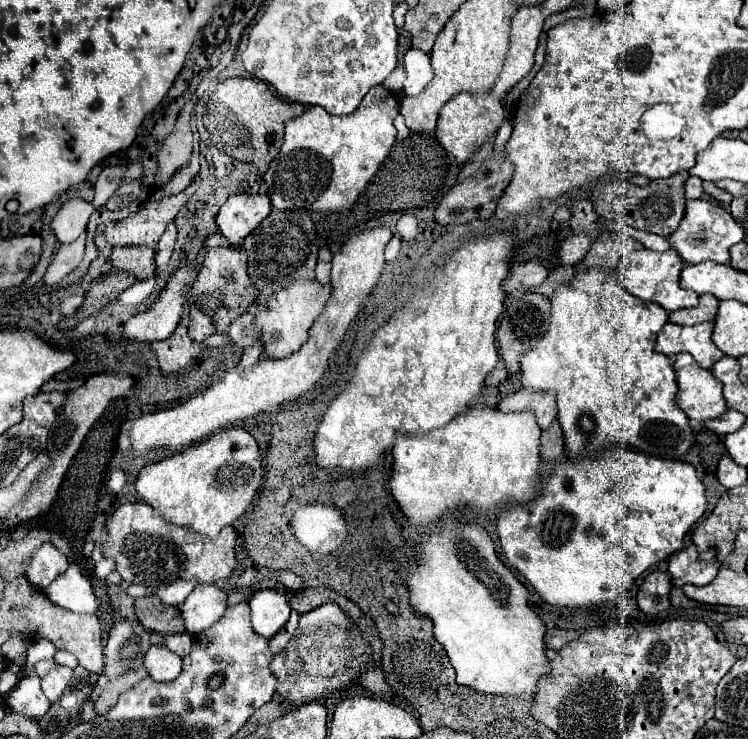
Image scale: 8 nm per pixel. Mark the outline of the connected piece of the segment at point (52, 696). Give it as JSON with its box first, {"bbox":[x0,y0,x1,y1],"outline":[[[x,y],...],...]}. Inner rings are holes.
{"bbox":[42,665,72,703],"outline":[[[56,665],[46,677],[42,677],[42,691],[44,691],[44,695],[48,697],[50,703],[60,699],[62,691],[66,689],[70,679],[72,679],[72,669],[60,667],[60,665]]]}

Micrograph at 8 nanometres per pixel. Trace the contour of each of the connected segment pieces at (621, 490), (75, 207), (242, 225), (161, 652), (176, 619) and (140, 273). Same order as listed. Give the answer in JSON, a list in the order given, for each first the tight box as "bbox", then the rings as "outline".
[{"bbox":[498,449,706,607],"outline":[[[607,449],[600,459],[584,459],[576,463],[566,463],[560,469],[554,471],[542,493],[538,493],[532,501],[520,505],[520,507],[506,507],[498,513],[498,535],[504,557],[510,561],[514,569],[518,569],[526,581],[540,593],[544,601],[548,601],[554,607],[588,607],[588,605],[600,605],[615,601],[618,597],[624,596],[634,585],[634,579],[640,577],[644,571],[648,571],[654,563],[670,557],[674,551],[680,551],[684,547],[682,539],[690,531],[690,527],[704,515],[706,511],[706,495],[704,485],[698,481],[696,471],[690,463],[682,461],[668,461],[650,457],[638,451],[620,451],[620,449]]]},{"bbox":[52,199,96,243],"outline":[[[70,199],[66,201],[56,217],[52,219],[52,229],[60,243],[74,243],[88,225],[90,215],[96,211],[92,203],[86,203],[84,199]]]},{"bbox":[216,195,270,247],"outline":[[[230,195],[216,215],[218,229],[228,237],[232,247],[240,247],[264,217],[270,213],[266,195]]]},{"bbox":[144,645,182,681],"outline":[[[152,645],[144,655],[144,667],[156,681],[172,681],[182,671],[182,659],[164,645]]]},{"bbox":[134,595,184,635],"outline":[[[156,595],[140,597],[134,601],[138,621],[148,629],[156,631],[160,635],[172,635],[172,633],[184,633],[184,619],[180,615],[178,607],[168,607],[166,603],[160,603]]]},{"bbox":[110,247,154,279],"outline":[[[116,247],[110,255],[110,263],[118,271],[126,271],[136,275],[136,279],[152,279],[154,265],[154,249],[150,247]]]}]

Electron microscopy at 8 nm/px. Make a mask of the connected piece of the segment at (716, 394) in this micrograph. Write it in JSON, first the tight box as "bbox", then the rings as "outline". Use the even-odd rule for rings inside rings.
{"bbox":[674,353,728,421],"outline":[[[678,353],[674,357],[674,371],[678,377],[678,407],[692,421],[718,419],[728,411],[722,383],[712,375],[712,371],[702,369],[690,353]]]}

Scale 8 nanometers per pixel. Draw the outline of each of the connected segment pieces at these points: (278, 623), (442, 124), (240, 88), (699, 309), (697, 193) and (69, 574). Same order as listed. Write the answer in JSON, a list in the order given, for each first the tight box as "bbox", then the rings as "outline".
[{"bbox":[248,589,290,639],"outline":[[[260,589],[248,601],[254,631],[266,639],[274,637],[290,617],[288,597],[274,589]]]},{"bbox":[436,93,504,163],"outline":[[[462,93],[462,95],[452,97],[442,107],[440,119],[438,119],[438,127],[436,127],[436,137],[438,137],[440,145],[458,163],[468,163],[480,151],[484,141],[490,135],[494,135],[494,131],[500,129],[502,123],[504,123],[504,109],[502,109],[502,103],[496,99],[496,95],[492,95],[492,93],[484,93],[484,95]]]},{"bbox":[202,79,304,173],"outline":[[[226,79],[216,85],[212,97],[208,97],[206,111],[202,115],[204,127],[210,133],[210,141],[230,155],[232,159],[254,163],[258,173],[270,165],[270,161],[278,155],[284,137],[284,121],[294,119],[304,113],[304,105],[282,101],[272,95],[266,83],[258,79]]]},{"bbox":[668,295,718,325],"outline":[[[700,295],[700,301],[692,309],[680,309],[668,315],[668,321],[678,325],[698,325],[704,321],[714,321],[718,299],[714,295]]]},{"bbox":[684,177,704,199],"outline":[[[690,177],[686,183],[684,183],[684,195],[686,199],[702,199],[704,197],[704,191],[702,191],[702,179],[696,179],[696,177]]]},{"bbox":[44,563,98,613],"outline":[[[72,563],[44,593],[58,607],[70,609],[74,613],[96,613],[98,609],[98,601],[90,581],[82,577],[80,569]]]}]

